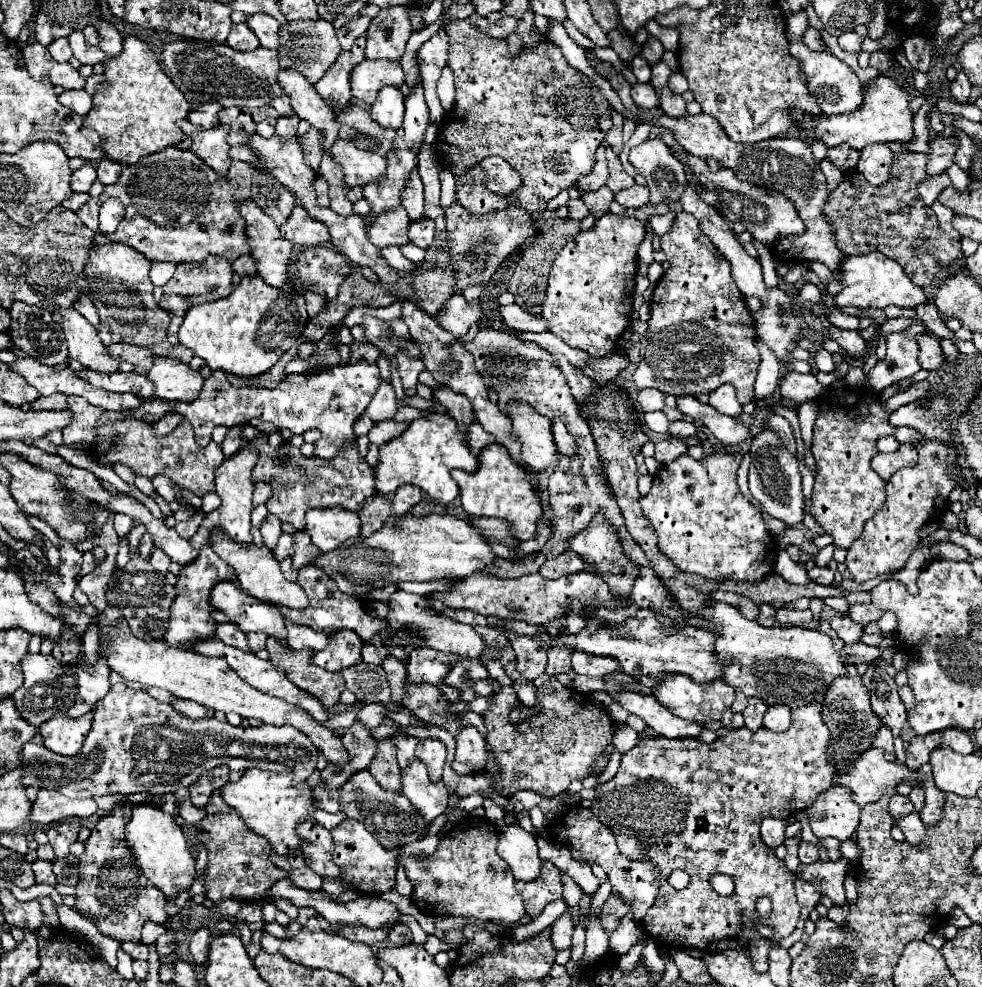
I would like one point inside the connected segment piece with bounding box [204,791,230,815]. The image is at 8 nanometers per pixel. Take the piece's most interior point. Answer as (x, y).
(215, 805)

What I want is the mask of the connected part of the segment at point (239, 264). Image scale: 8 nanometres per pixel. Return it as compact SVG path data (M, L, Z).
M242 255L232 263L232 269L240 275L240 277L250 277L252 273L256 273L256 265L252 261L250 255Z

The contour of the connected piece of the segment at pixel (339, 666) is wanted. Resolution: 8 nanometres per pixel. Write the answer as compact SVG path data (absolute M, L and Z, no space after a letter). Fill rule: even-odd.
M334 631L332 643L312 655L312 663L326 671L342 671L362 661L362 639L354 631Z

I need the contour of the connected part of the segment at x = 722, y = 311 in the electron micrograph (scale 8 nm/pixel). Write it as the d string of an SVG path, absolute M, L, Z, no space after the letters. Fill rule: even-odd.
M680 211L668 235L662 237L662 251L666 253L670 267L660 277L652 301L650 301L650 319L648 331L642 335L640 345L640 363L634 373L634 383L638 389L654 387L664 391L666 395L682 397L682 395L700 395L710 393L716 387L730 383L736 389L738 401L750 403L754 399L754 381L758 373L758 349L756 349L756 331L754 319L746 309L744 297L740 295L732 275L730 263L726 259L716 261L712 241L706 235L700 235L700 223L696 217Z

